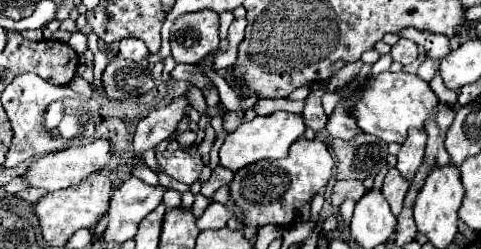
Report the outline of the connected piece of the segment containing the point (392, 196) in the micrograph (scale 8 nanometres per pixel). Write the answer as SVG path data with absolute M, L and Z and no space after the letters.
M389 168L387 176L385 176L385 182L383 182L383 188L381 188L381 194L387 198L389 206L391 206L391 212L395 216L399 216L401 212L401 206L403 206L403 198L409 190L409 182L403 180L403 176L399 174L397 168Z

